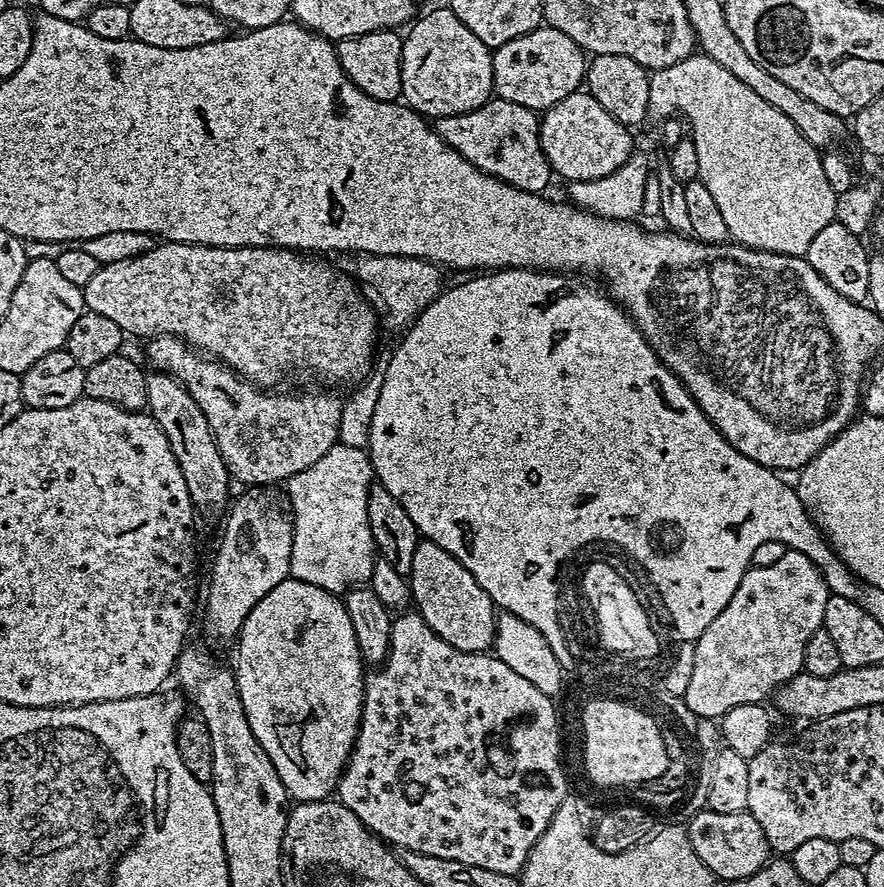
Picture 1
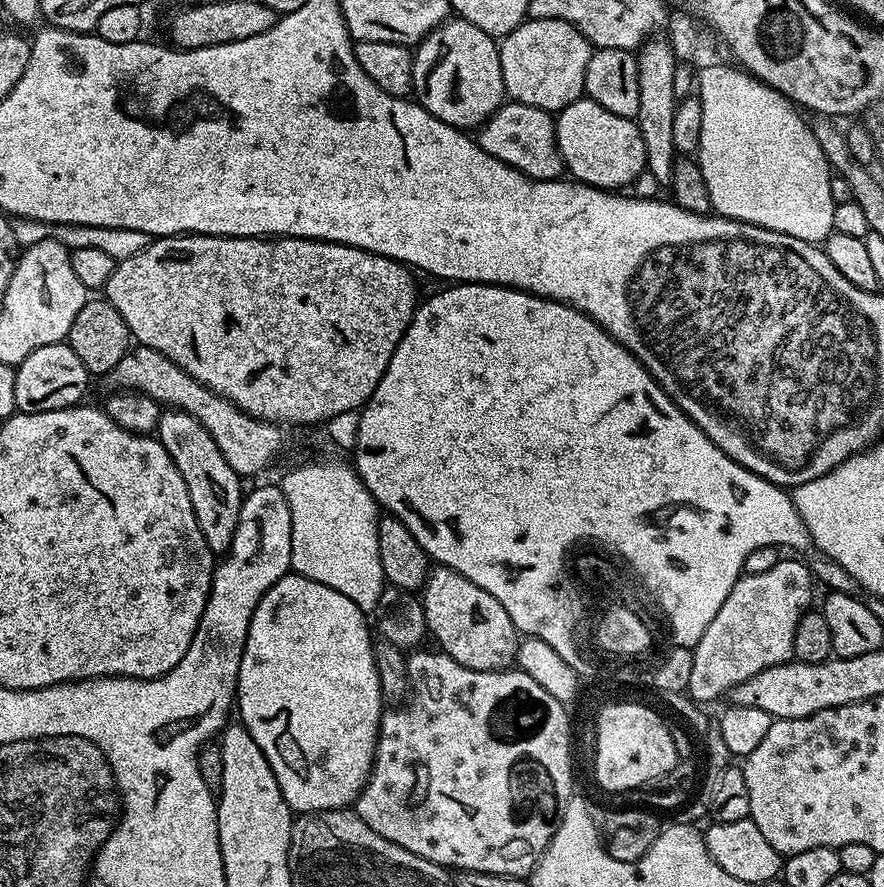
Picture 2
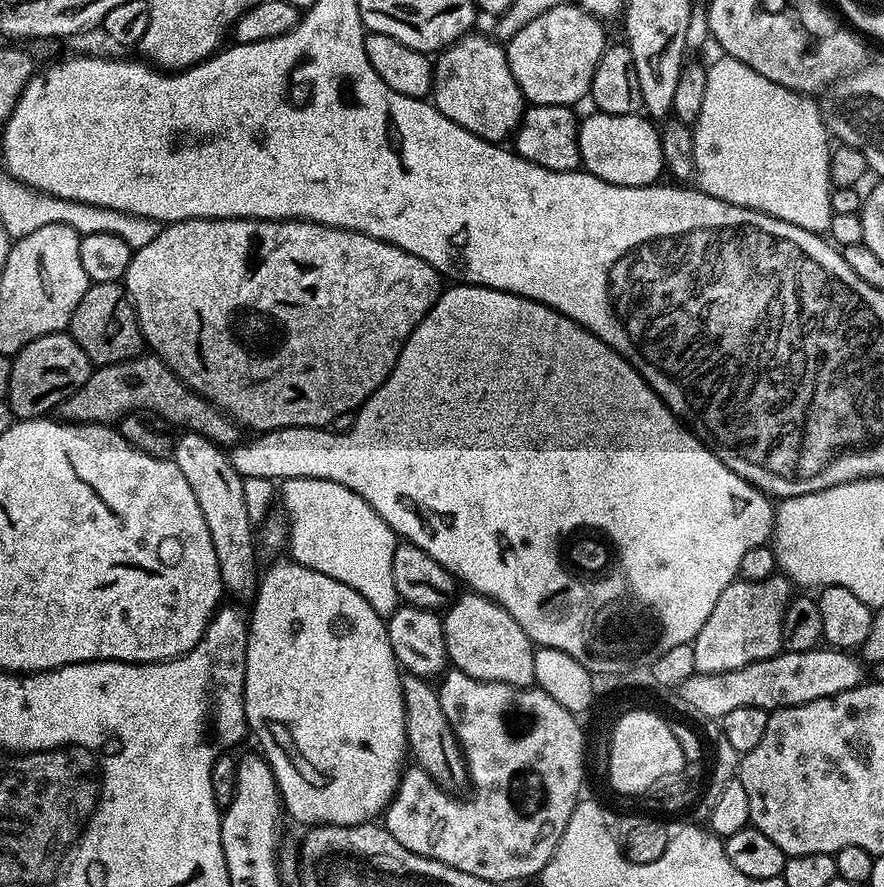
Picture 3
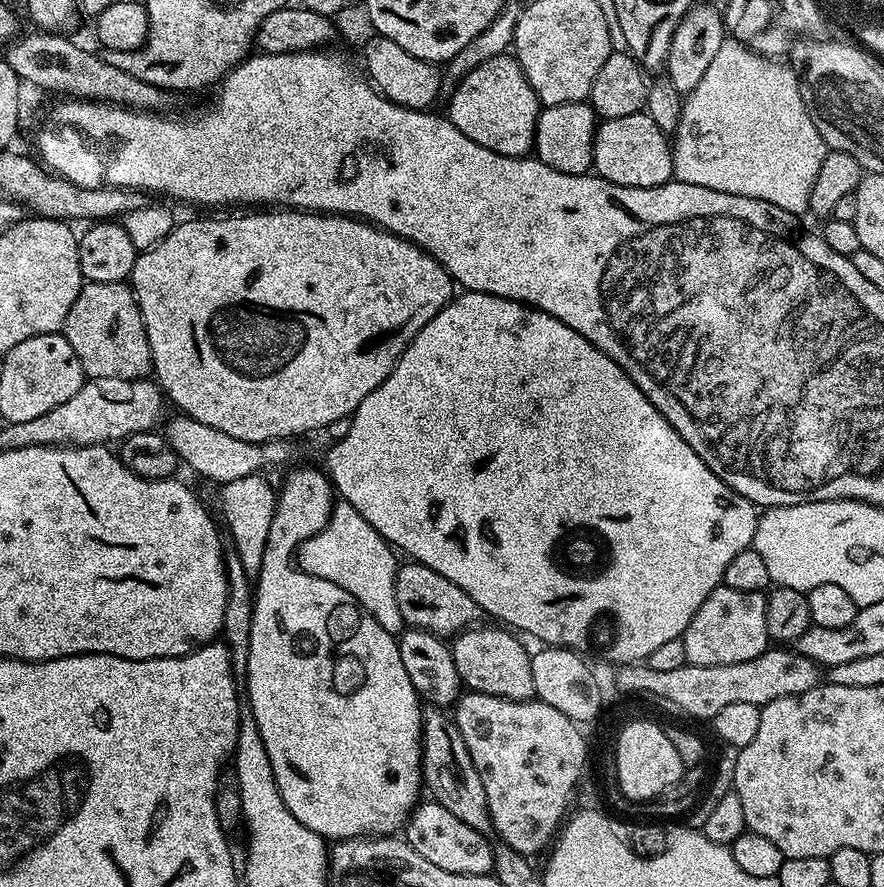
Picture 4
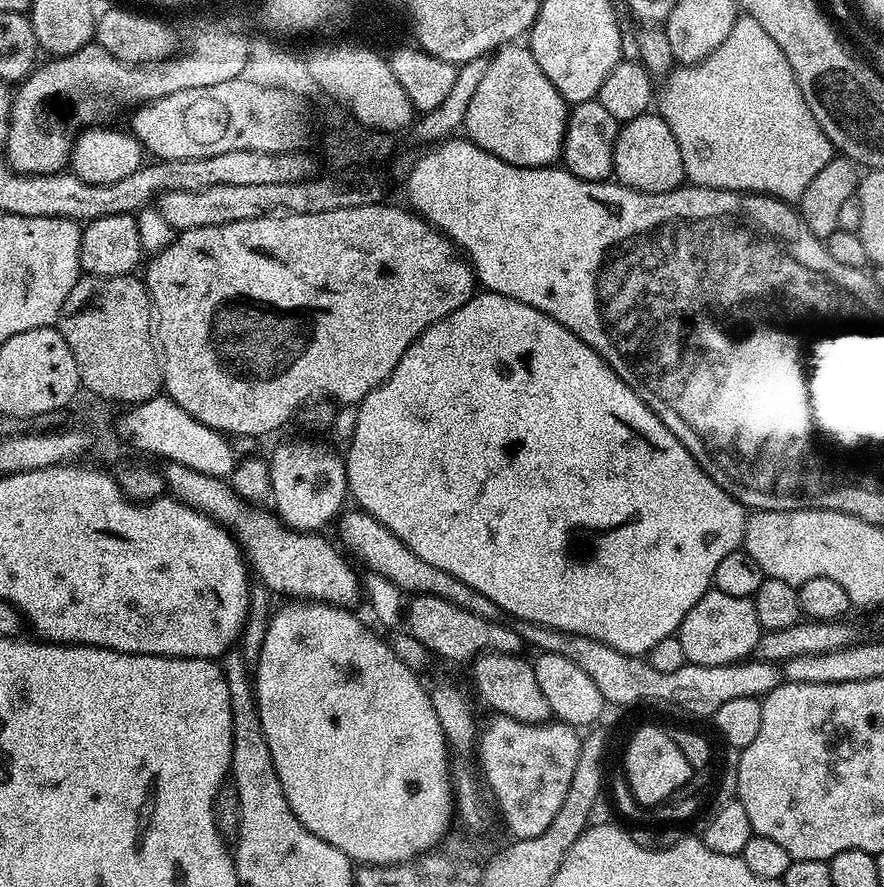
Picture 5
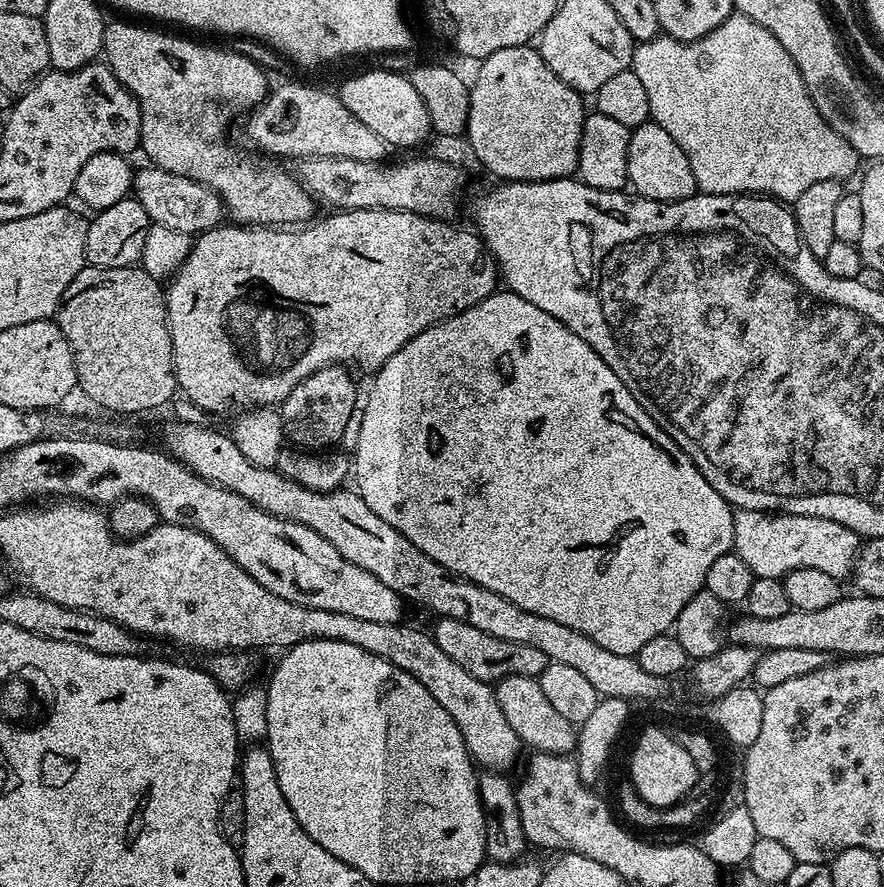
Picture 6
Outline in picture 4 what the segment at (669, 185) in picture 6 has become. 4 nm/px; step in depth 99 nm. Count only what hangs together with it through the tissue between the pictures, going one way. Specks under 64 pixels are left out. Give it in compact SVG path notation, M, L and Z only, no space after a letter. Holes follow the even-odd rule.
M641 110L634 114L626 114L626 118L604 120L596 129L596 137L592 143L592 168L595 175L617 184L623 188L653 188L669 183L673 179L672 145L669 137L658 130L658 122L650 118L647 111Z

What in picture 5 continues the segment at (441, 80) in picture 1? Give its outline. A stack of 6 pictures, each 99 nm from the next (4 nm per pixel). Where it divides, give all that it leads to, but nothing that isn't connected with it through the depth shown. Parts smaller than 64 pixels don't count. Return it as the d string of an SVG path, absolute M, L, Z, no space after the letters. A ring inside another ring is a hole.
M513 42L497 48L486 66L486 74L466 106L463 131L467 139L482 150L523 168L546 168L561 159L564 126L568 123L569 105L538 70L532 53L523 43Z

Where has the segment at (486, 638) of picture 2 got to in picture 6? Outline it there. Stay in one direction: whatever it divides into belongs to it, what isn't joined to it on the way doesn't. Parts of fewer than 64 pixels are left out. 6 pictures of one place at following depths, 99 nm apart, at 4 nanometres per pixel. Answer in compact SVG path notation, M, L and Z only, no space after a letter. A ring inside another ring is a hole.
M506 676L495 681L498 706L502 706L502 714L506 714L506 722L514 726L514 734L521 745L538 752L553 752L559 756L571 753L576 747L577 725L571 724L554 706L550 706L550 698L542 694L539 679L534 676Z

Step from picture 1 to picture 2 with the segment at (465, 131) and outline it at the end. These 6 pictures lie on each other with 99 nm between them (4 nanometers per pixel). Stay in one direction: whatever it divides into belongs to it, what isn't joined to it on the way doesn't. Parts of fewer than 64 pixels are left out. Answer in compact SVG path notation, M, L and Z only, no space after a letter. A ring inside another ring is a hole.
M505 102L478 129L478 143L486 154L497 156L512 168L517 168L535 180L559 180L566 169L556 141L556 122L553 113L515 102Z

